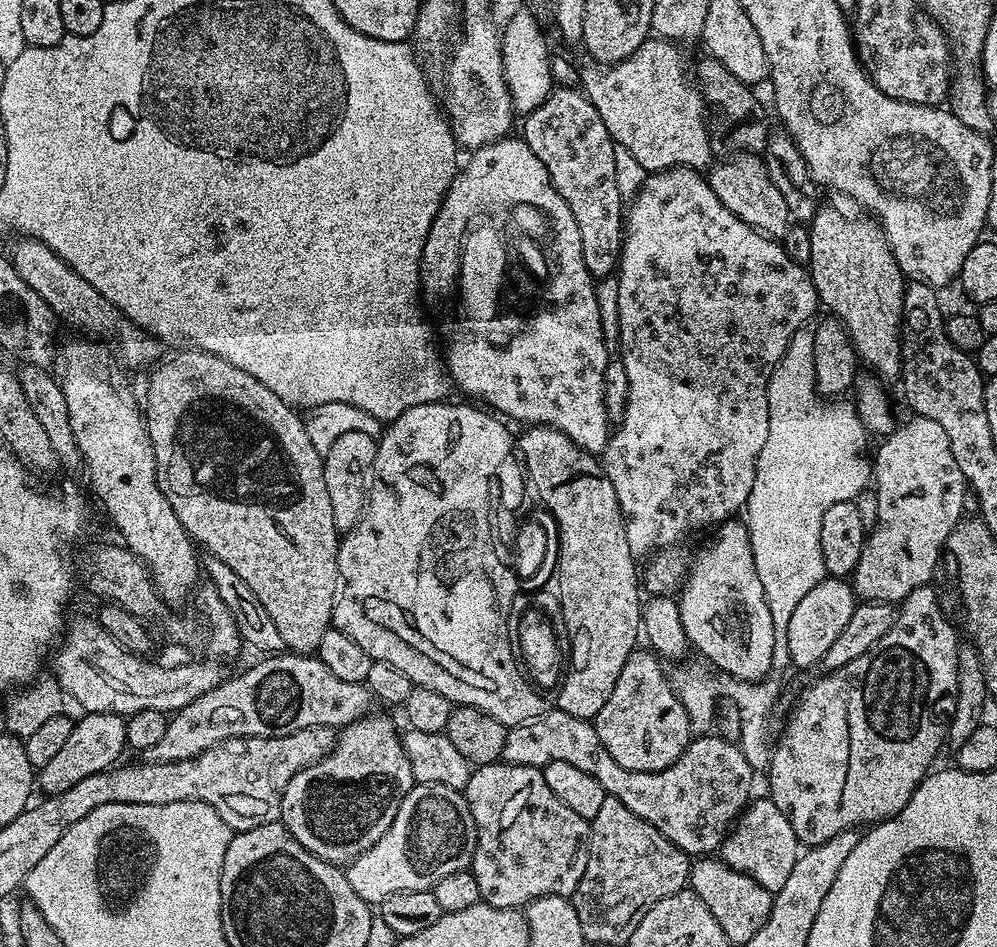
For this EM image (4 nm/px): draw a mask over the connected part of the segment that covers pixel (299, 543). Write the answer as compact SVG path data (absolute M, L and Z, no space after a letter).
M181 349L170 358L161 359L150 371L150 378L144 397L145 424L154 446L156 477L159 489L166 495L166 500L174 509L179 522L182 523L193 541L209 555L225 562L253 591L258 602L274 621L274 626L281 635L284 646L295 655L313 655L320 649L322 635L331 627L333 602L339 589L337 574L337 550L340 533L334 526L333 507L330 492L326 487L324 459L305 430L305 421L301 415L288 405L269 387L262 385L256 378L246 374L244 370L232 366L225 359L210 355L196 349Z

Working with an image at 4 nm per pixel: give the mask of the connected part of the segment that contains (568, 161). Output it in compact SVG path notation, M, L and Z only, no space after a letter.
M553 87L552 95L547 96L533 112L523 117L524 132L522 139L534 154L538 154L542 166L550 174L552 184L566 198L566 206L574 213L574 222L578 222L578 234L582 234L582 262L594 278L608 278L620 267L620 251L624 249L624 226L626 223L626 204L618 194L618 178L614 175L615 142L610 130L602 123L598 110L588 101L579 87Z

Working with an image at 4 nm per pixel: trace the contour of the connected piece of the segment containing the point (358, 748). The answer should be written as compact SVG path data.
M369 714L362 717L361 720L356 720L353 724L345 724L342 731L337 735L336 745L332 750L318 762L306 766L301 772L294 774L294 778L290 778L290 786L286 786L286 790L282 794L280 820L284 827L290 830L290 834L294 834L294 838L298 842L302 842L302 846L306 846L306 850L310 850L310 854L337 866L351 864L354 858L358 858L366 850L370 850L370 846L374 846L374 842L378 842L378 838L382 838L386 834L390 822L394 822L394 814L398 814L398 806L402 806L402 798L406 798L406 794L412 789L414 783L410 770L410 758L406 758L401 733L399 731L396 733L395 726L386 717L376 715Z

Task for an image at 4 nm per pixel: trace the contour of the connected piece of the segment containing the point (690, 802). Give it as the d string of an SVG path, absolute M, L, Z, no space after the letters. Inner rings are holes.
M558 707L525 724L511 725L500 760L541 770L550 762L570 762L570 766L586 770L590 778L598 778L605 796L618 798L626 810L650 822L658 834L692 858L715 853L720 848L753 795L754 769L740 744L731 744L715 734L700 734L688 741L678 762L666 770L631 772L610 758L610 750L602 746L593 721L574 718Z

